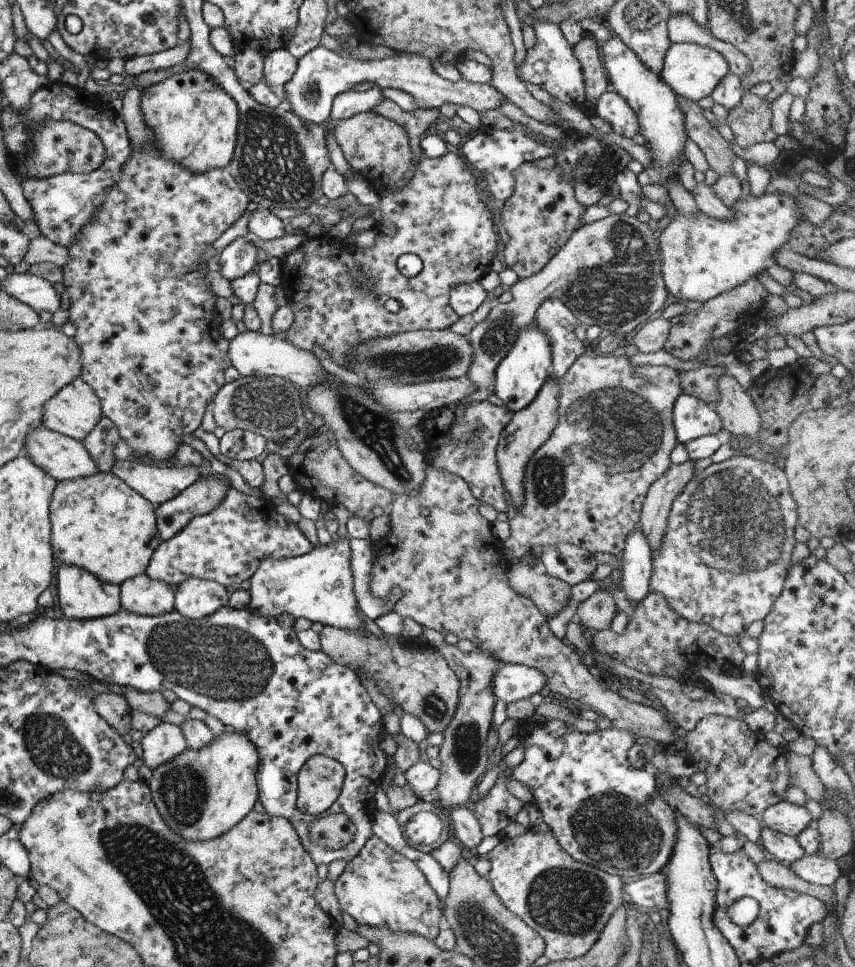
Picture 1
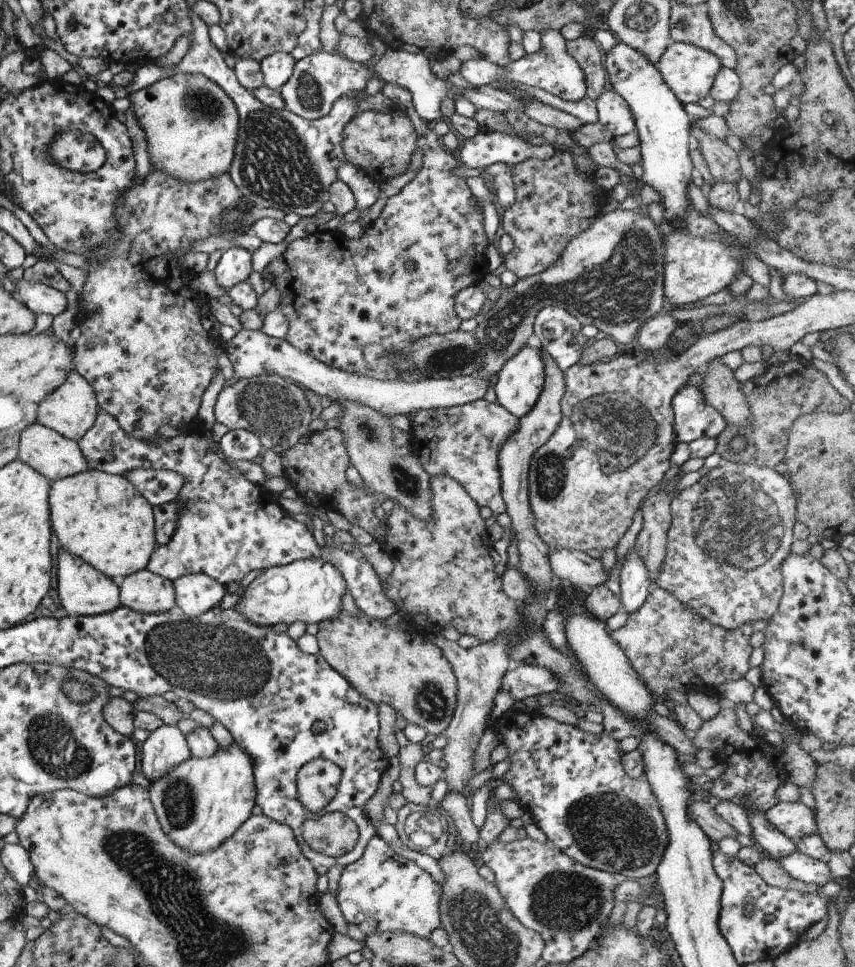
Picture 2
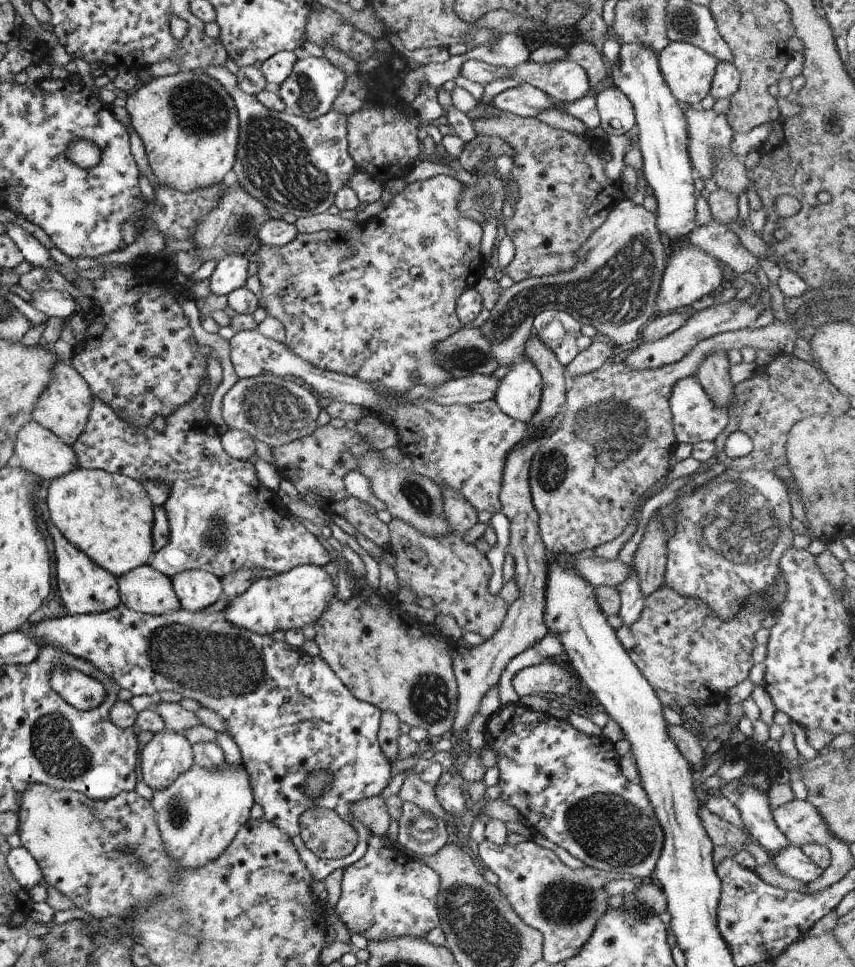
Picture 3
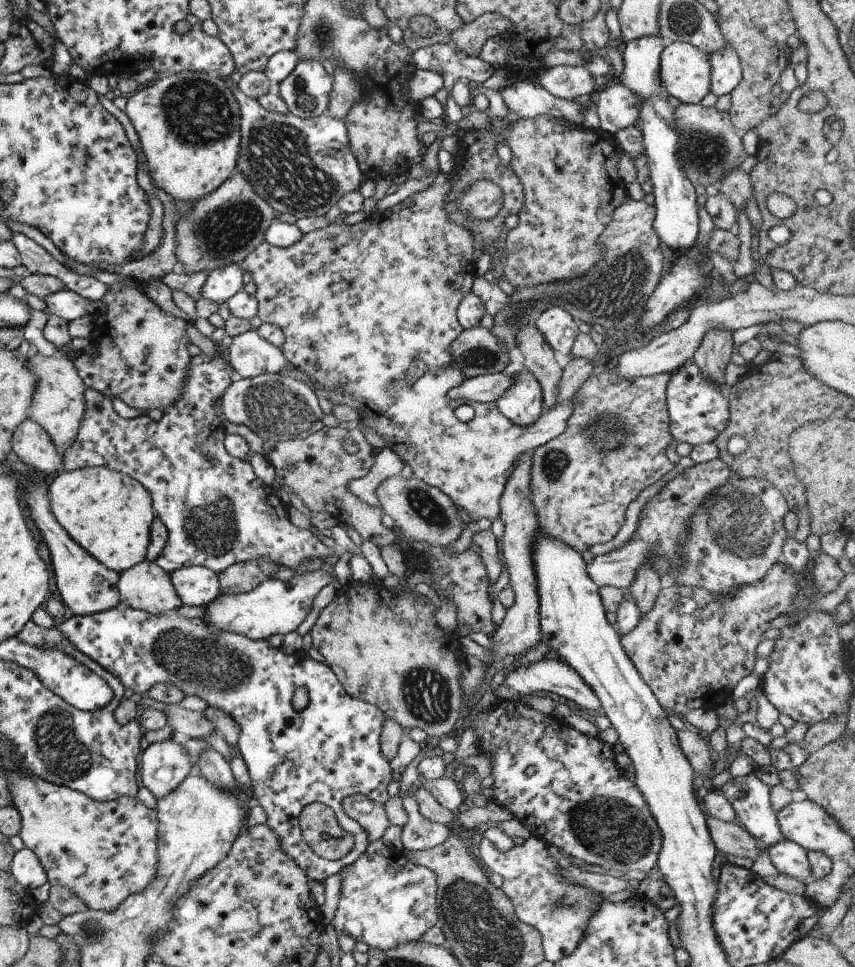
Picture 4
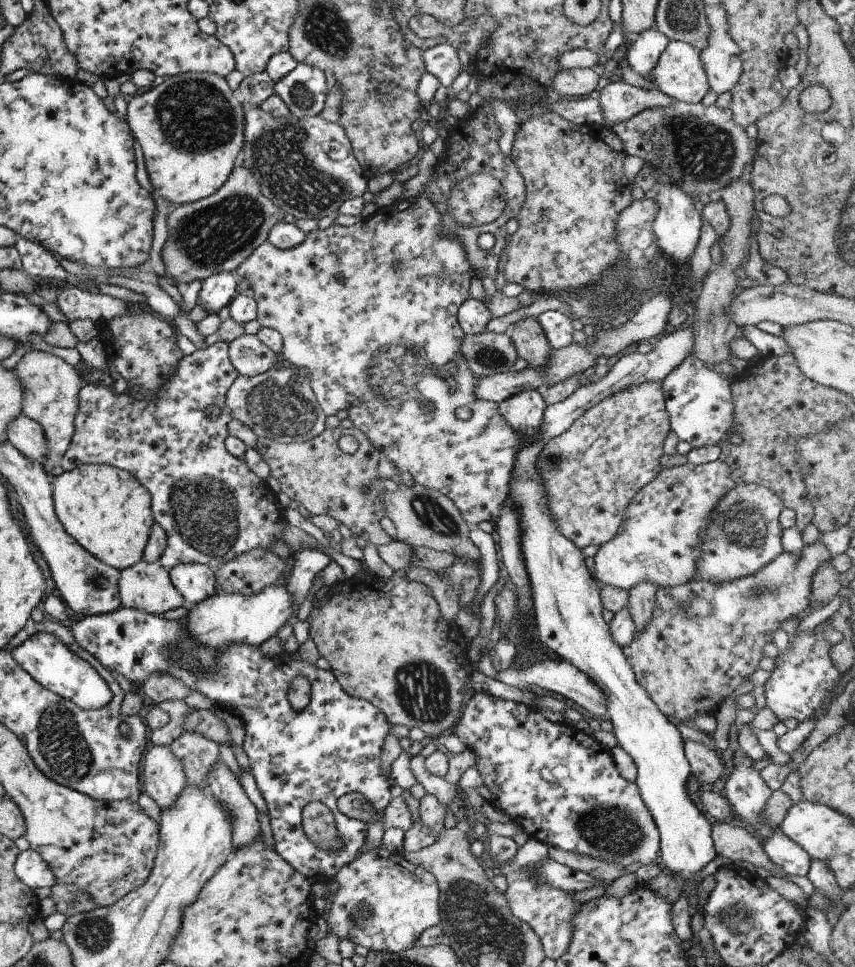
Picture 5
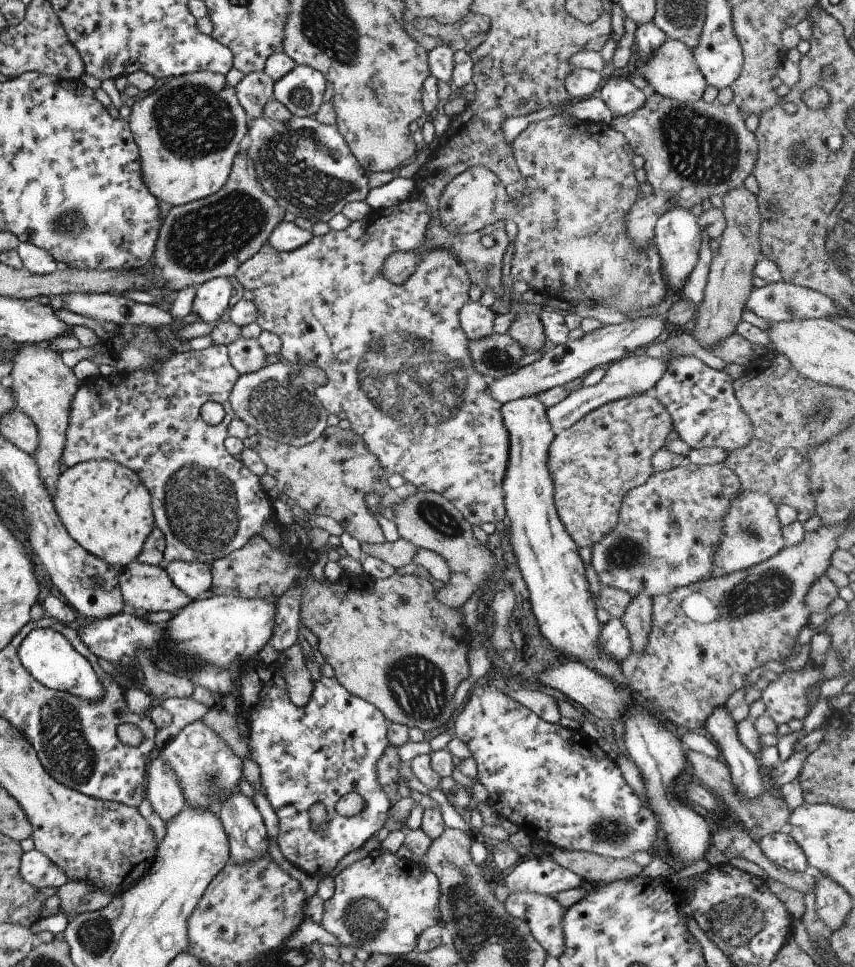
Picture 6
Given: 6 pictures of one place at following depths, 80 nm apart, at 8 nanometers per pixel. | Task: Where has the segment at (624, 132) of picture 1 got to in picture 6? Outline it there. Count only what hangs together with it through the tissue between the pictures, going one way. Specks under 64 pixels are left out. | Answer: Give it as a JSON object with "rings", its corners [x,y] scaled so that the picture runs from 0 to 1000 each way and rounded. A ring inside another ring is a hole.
{"rings":[[[715,75],[701,93],[701,101],[712,112],[717,120],[729,120],[752,110],[754,99],[730,77]]]}

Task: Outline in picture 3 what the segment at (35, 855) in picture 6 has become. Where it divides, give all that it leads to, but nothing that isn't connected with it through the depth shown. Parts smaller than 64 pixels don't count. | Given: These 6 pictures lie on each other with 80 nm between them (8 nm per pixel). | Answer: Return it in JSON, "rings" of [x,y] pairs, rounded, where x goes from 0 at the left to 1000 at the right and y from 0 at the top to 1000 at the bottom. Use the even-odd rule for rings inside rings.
{"rings":[[[27,876],[11,878],[6,886],[15,908],[30,920],[41,914],[51,913],[47,896],[43,896],[33,879]]]}

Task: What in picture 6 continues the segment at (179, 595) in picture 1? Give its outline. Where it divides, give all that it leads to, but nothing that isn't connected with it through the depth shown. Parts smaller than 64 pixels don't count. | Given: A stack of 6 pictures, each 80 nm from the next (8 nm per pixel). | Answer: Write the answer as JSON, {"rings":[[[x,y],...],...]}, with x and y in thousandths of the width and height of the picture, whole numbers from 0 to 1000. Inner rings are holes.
{"rings":[[[198,580],[191,587],[200,602],[223,622],[243,614],[247,595],[244,583],[219,580]]]}

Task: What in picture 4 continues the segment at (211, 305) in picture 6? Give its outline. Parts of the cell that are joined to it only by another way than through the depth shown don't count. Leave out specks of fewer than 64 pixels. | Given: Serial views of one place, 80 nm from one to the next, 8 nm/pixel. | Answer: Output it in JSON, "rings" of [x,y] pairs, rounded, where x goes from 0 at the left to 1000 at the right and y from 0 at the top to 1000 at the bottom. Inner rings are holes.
{"rings":[[[278,273],[248,279],[234,299],[234,308],[261,314],[284,298],[284,281]]]}

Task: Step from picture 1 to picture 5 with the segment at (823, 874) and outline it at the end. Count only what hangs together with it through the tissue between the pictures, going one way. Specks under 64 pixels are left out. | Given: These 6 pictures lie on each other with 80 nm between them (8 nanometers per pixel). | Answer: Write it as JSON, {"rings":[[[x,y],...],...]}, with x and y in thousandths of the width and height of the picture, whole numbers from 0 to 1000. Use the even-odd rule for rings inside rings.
{"rings":[[[906,858],[889,870],[897,887],[919,904],[942,906],[945,903],[949,890],[945,883],[913,859]]]}

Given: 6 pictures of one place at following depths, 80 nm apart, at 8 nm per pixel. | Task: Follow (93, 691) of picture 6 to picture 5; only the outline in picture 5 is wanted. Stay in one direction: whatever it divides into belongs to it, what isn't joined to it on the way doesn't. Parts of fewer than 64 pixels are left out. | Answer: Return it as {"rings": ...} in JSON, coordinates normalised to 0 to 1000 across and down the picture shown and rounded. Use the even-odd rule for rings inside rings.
{"rings":[[[43,654],[34,657],[22,668],[12,672],[16,684],[35,700],[55,714],[87,726],[96,733],[113,733],[127,726],[129,714],[115,695],[95,678],[83,673],[64,657]]]}

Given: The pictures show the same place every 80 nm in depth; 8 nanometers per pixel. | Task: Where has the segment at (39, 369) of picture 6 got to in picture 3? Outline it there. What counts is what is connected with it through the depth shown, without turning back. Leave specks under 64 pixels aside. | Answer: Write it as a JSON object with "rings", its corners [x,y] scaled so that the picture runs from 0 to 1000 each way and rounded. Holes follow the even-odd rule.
{"rings":[[[67,373],[58,381],[57,395],[40,416],[35,432],[46,441],[61,447],[74,459],[83,461],[90,455],[91,449],[96,448],[108,412],[102,396],[80,373]]]}

